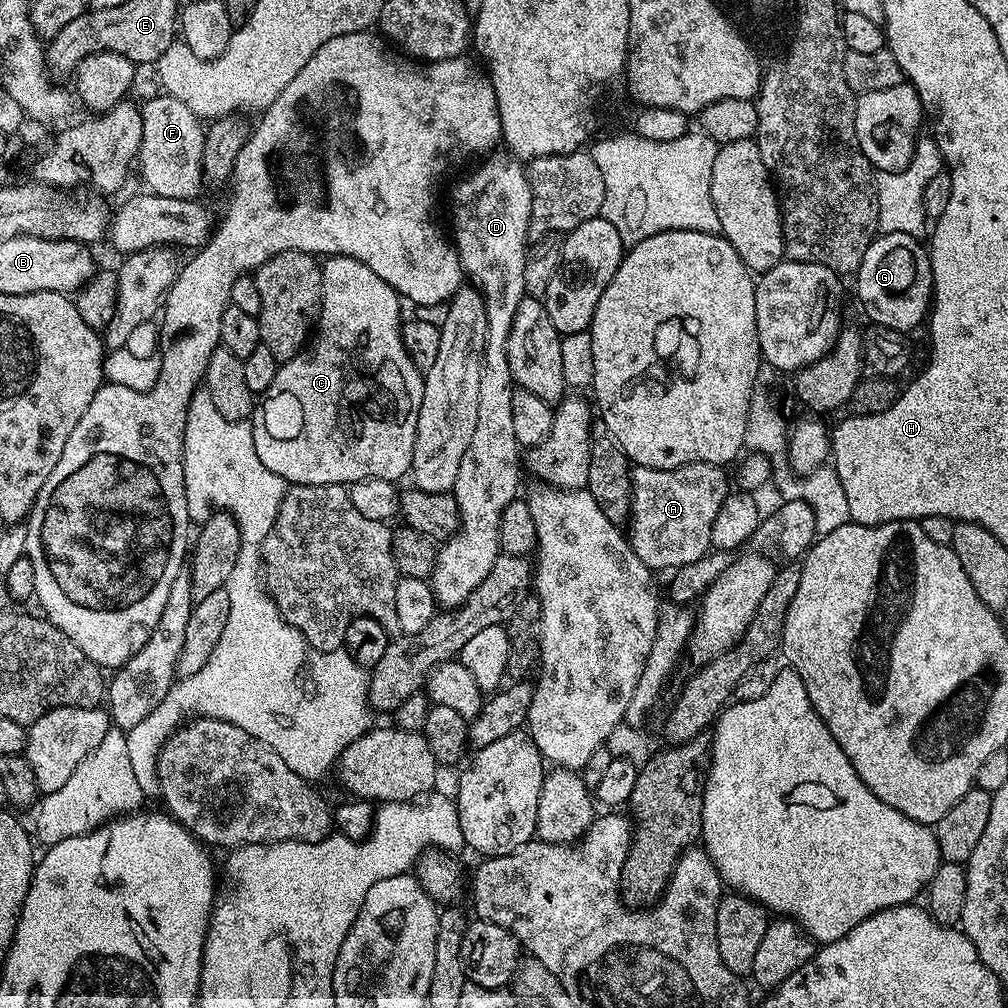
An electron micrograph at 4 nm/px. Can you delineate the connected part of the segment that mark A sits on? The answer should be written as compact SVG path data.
M694 462L670 470L633 467L632 515L626 535L634 554L646 567L675 570L708 555L714 520L730 495L724 472L727 471L721 465L710 462Z

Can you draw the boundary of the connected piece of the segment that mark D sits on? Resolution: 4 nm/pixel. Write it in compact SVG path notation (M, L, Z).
M501 154L489 155L487 159L481 163L485 164L482 165L477 172L470 173L452 192L452 233L450 232L450 239L456 252L460 255L460 264L464 268L467 279L479 289L479 292L484 298L488 333L486 334L484 368L481 371L481 382L478 393L477 426L474 429L474 436L470 441L470 446L467 447L466 454L462 457L462 464L458 469L458 476L454 487L454 495L458 502L458 510L460 511L460 531L457 532L456 535L451 536L448 540L443 541L442 547L437 551L436 565L430 577L430 585L436 598L437 605L443 606L448 610L455 610L459 608L460 605L464 604L466 598L470 594L474 594L476 587L484 581L488 574L490 574L490 570L494 570L496 560L502 555L500 551L500 523L502 522L502 510L506 510L506 508L510 506L512 500L517 499L519 492L516 491L520 488L520 468L522 472L522 449L518 442L518 438L514 438L514 381L510 374L510 362L508 361L508 339L510 338L510 328L514 322L514 314L518 311L518 304L524 300L526 295L524 291L524 275L526 274L526 254L528 253L528 245L530 243L528 227L530 226L530 214L532 213L532 187L528 181L525 165L511 154L500 155Z

